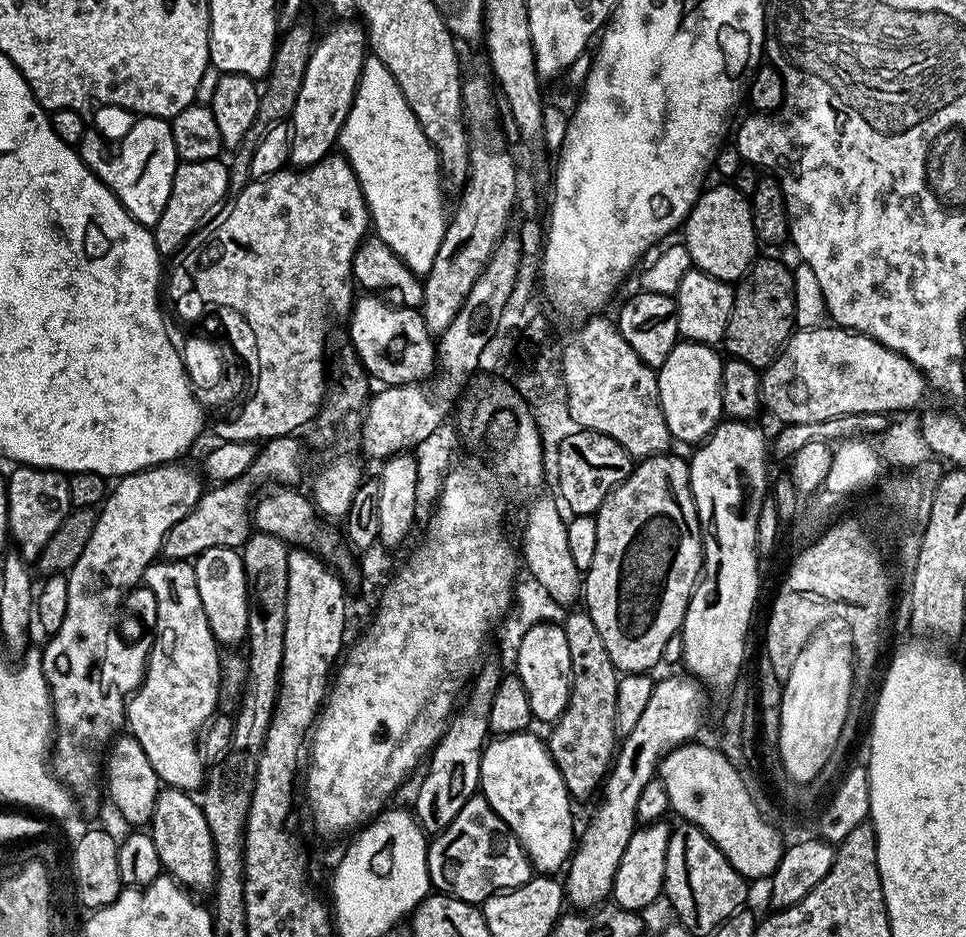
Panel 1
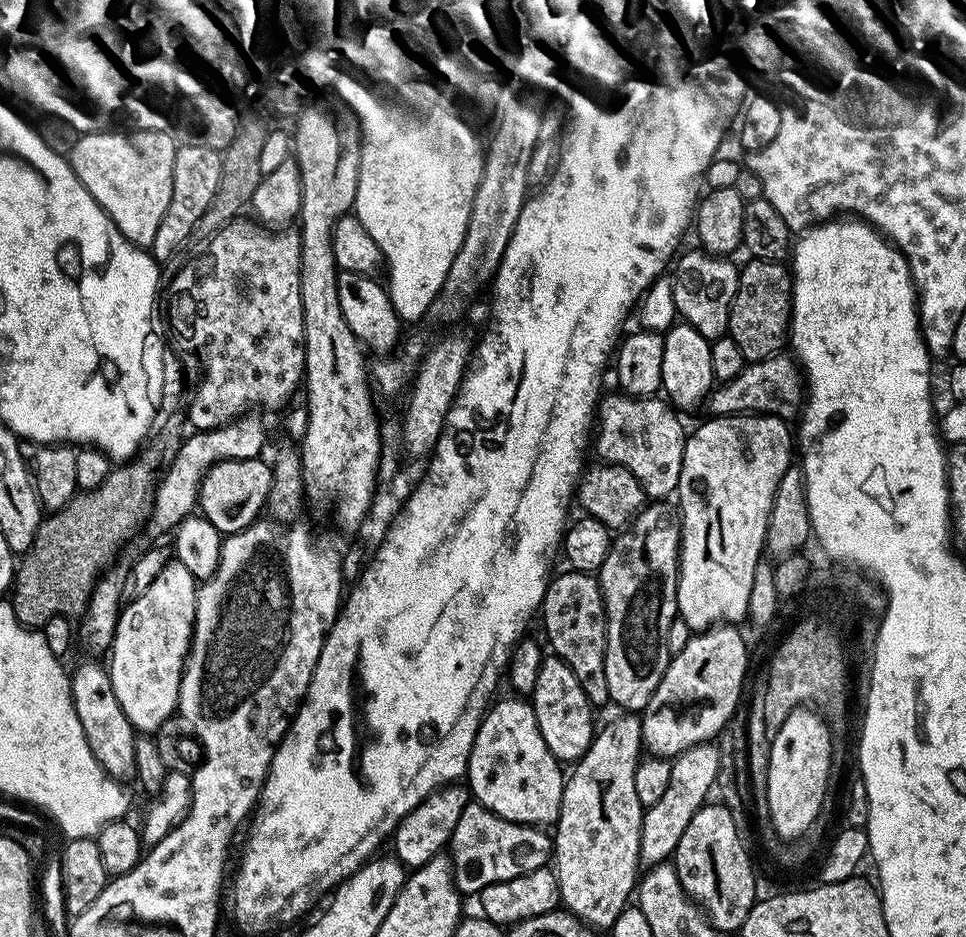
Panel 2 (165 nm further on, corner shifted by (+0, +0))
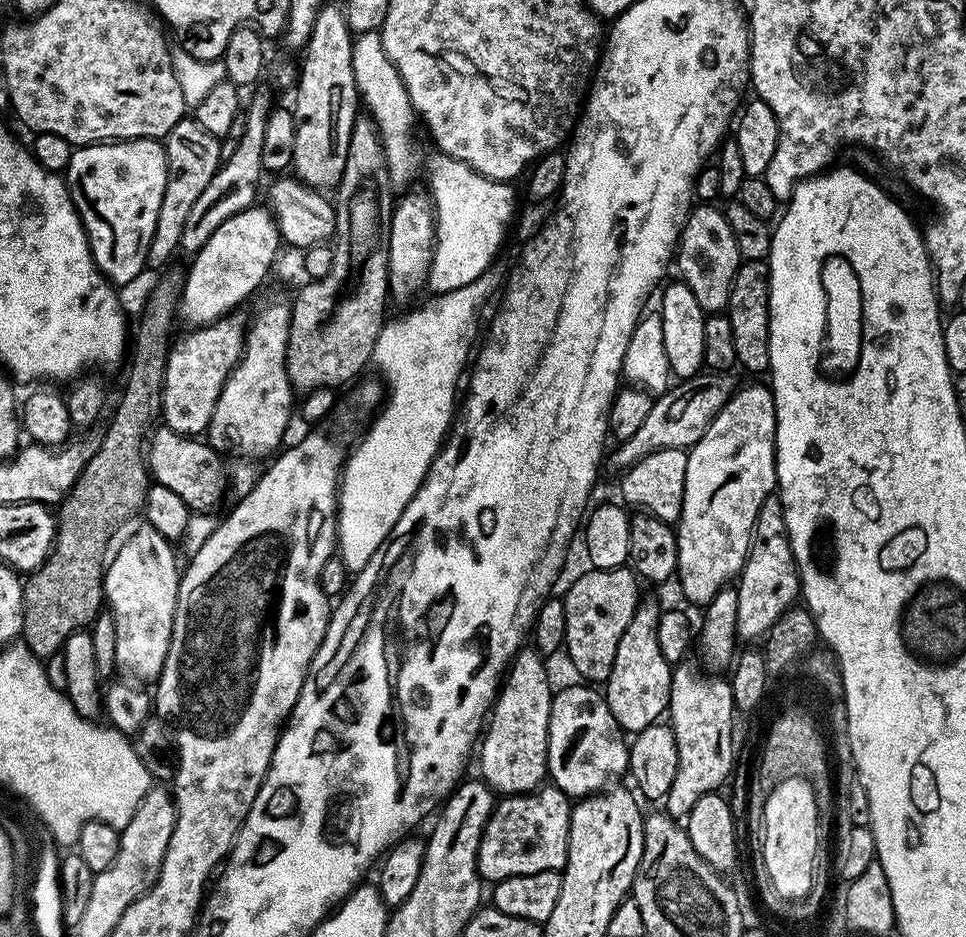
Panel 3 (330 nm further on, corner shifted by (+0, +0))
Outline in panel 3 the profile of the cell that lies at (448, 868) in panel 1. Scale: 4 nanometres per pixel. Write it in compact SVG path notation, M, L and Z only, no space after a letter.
M541 786L534 792L518 796L505 795L495 801L490 818L478 846L478 870L481 881L495 882L511 876L538 874L539 872L560 872L568 861L568 835L570 834L570 797L555 786Z

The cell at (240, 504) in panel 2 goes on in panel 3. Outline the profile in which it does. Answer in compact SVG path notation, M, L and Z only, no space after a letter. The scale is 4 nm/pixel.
M166 426L157 427L146 440L146 459L151 479L157 484L174 490L174 494L178 494L178 498L182 498L182 502L186 502L189 510L196 514L211 513L213 511L211 508L219 506L224 491L230 488L229 481L226 479L226 468L224 472L224 464L220 461L220 456L221 453L203 439L180 436Z

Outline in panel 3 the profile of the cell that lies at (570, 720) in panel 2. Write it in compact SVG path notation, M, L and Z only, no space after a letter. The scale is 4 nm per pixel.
M575 682L569 688L564 688L555 693L550 706L550 718L548 719L548 776L551 783L555 787L563 790L570 798L583 798L585 796L593 796L597 792L603 791L613 783L615 776L625 775L628 772L628 750L630 747L629 741L626 739L626 733L621 728L619 722L614 718L614 714L610 710L608 701L603 691L597 690L595 687L589 686L584 682Z

